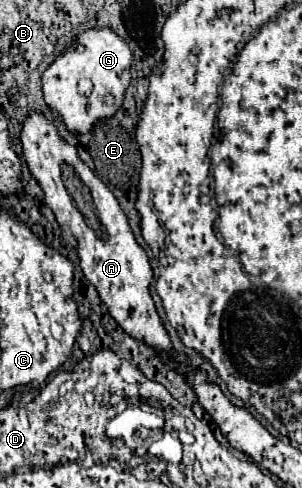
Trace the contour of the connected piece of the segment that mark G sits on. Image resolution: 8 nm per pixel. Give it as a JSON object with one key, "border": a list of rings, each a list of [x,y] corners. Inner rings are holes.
{"border":[[[93,28],[93,30],[87,30],[83,32],[81,36],[81,44],[77,48],[69,48],[65,54],[61,54],[59,58],[55,58],[55,62],[43,72],[43,100],[47,102],[47,106],[51,110],[55,110],[61,118],[61,122],[65,124],[65,128],[71,132],[71,134],[87,134],[99,120],[107,120],[111,116],[117,114],[117,110],[121,108],[123,104],[123,98],[125,98],[125,90],[131,82],[131,48],[109,28]],[[81,78],[89,78],[91,84],[93,84],[93,90],[91,90],[91,100],[87,96],[81,96],[77,92],[77,84]],[[105,94],[111,94],[113,96],[113,104],[107,106],[103,102]]]}

